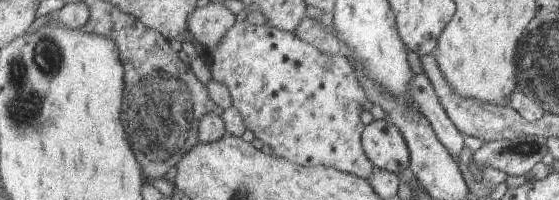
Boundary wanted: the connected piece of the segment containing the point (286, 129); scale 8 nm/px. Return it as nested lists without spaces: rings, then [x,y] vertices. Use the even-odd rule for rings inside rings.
[[[247,21],[236,23],[228,33],[225,34],[225,38],[217,44],[212,50],[209,50],[212,55],[212,62],[209,70],[212,74],[212,78],[221,84],[225,84],[228,88],[233,101],[233,106],[238,107],[241,113],[244,115],[247,128],[254,132],[258,140],[262,141],[262,144],[270,145],[275,155],[284,157],[285,160],[296,161],[297,163],[308,165],[309,167],[334,167],[338,170],[361,176],[366,180],[373,175],[376,171],[375,164],[370,160],[370,157],[366,154],[363,147],[363,135],[365,134],[366,125],[362,124],[360,120],[360,114],[362,114],[362,104],[369,100],[365,88],[362,86],[361,80],[357,77],[357,72],[351,63],[351,60],[345,53],[341,52],[334,56],[326,52],[322,52],[318,47],[310,44],[308,41],[302,40],[297,33],[291,33],[290,31],[284,31],[278,29],[272,25],[254,25],[249,24]]]

